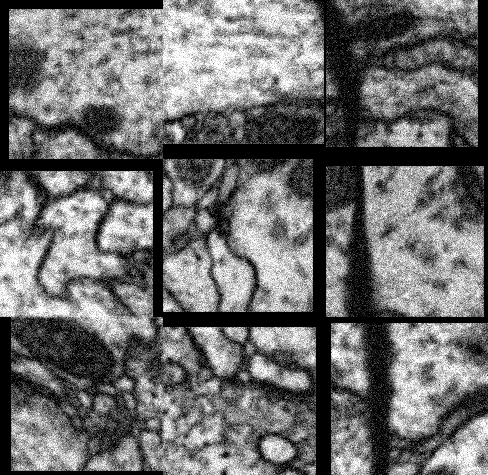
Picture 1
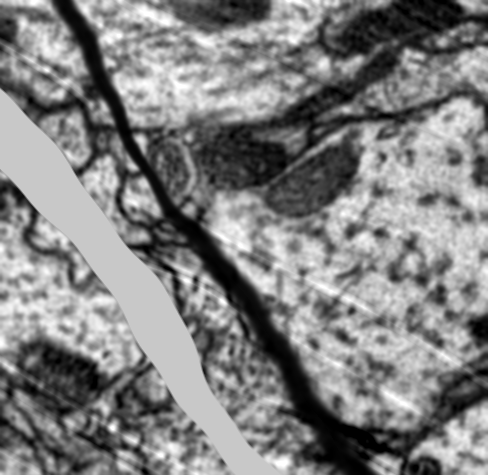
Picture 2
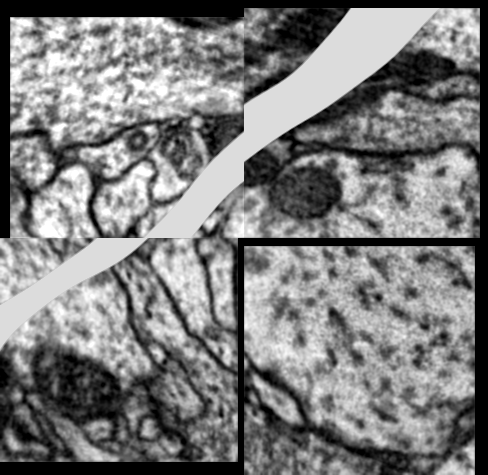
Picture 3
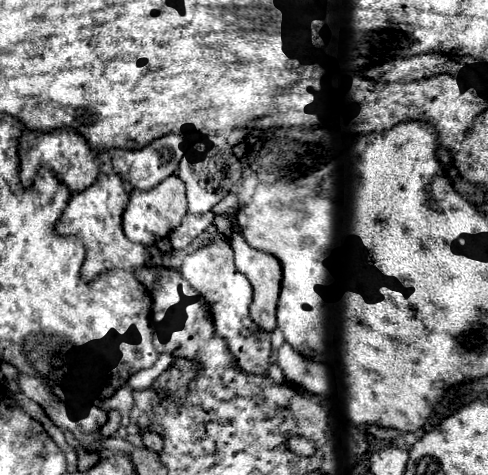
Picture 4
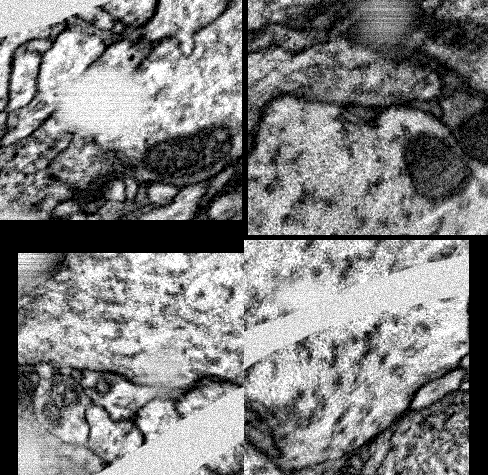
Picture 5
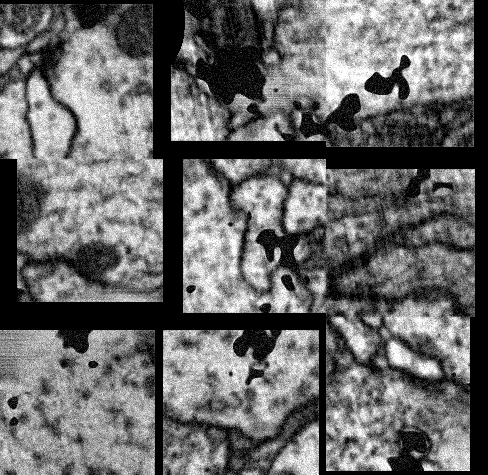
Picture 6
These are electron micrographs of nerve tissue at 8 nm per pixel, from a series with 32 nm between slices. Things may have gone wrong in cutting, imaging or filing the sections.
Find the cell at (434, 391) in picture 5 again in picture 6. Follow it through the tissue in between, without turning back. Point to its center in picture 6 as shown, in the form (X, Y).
(399, 356)

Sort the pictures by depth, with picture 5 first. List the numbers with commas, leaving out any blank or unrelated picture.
5, 3, 2, 4, 1, 6

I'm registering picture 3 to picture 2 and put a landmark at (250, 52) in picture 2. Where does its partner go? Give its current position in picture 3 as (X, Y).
(225, 52)

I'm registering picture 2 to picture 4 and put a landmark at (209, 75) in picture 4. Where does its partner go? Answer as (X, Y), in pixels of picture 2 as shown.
(171, 73)

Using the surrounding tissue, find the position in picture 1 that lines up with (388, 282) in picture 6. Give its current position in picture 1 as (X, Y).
(382, 104)

